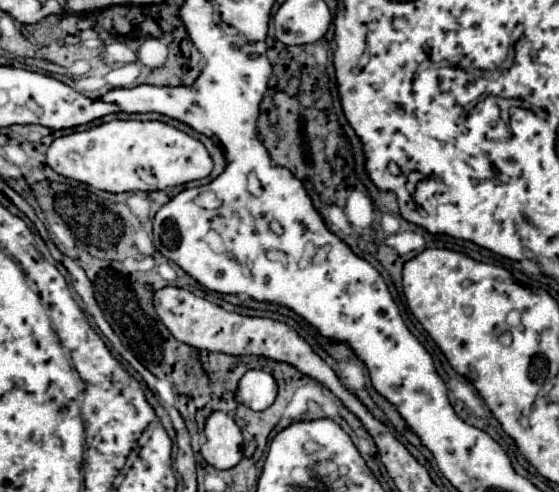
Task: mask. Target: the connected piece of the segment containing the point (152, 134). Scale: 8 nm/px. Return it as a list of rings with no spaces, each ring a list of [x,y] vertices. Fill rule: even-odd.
[[[109,121],[89,131],[59,137],[47,151],[47,165],[69,179],[109,193],[157,191],[205,179],[213,161],[201,141],[159,121]]]

